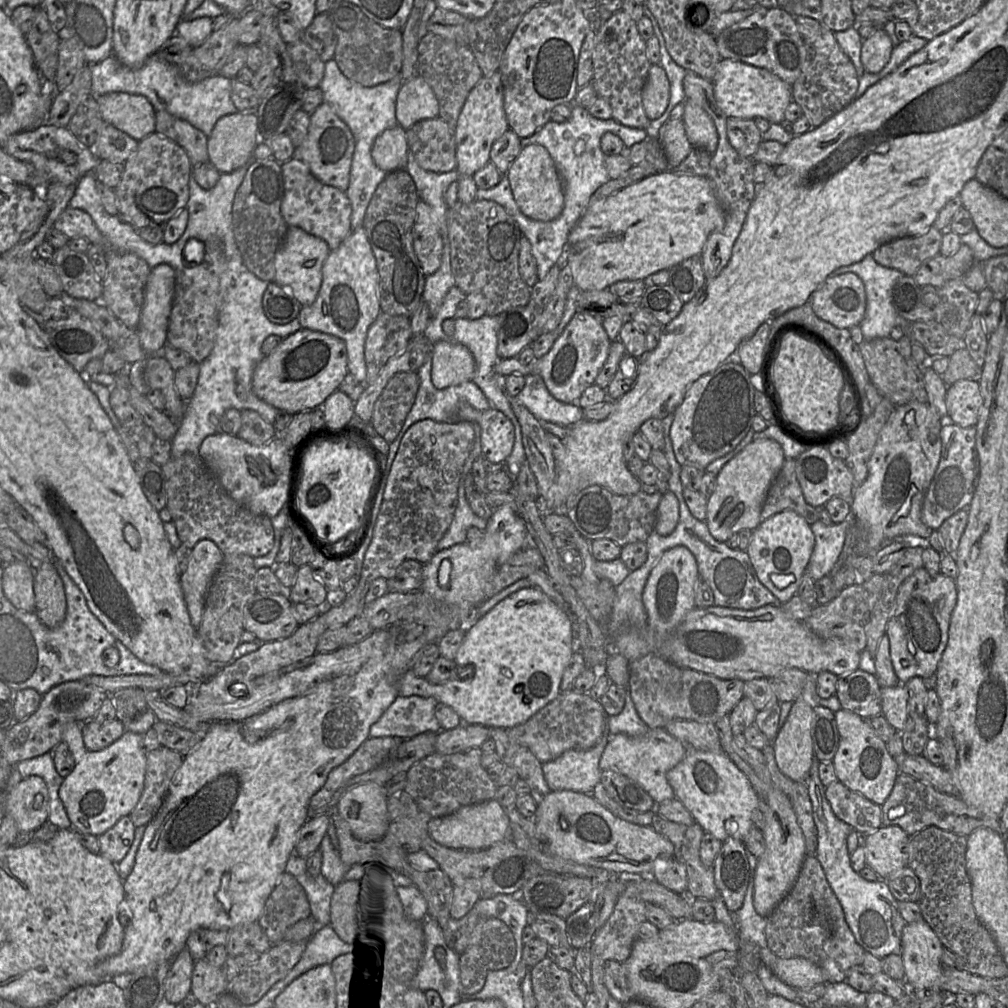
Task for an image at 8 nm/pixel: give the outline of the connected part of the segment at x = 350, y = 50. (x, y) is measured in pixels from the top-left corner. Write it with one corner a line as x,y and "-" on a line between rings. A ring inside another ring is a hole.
335,1
325,13
320,14
326,14
331,22
337,37
334,60
349,80
365,87
373,87
400,74
403,62
401,30
385,28
375,23
357,5
348,1

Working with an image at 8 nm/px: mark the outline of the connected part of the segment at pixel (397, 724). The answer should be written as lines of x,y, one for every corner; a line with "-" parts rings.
398,695
380,719
371,725
369,737
406,740
425,732
439,733
442,728
435,716
438,703
433,697

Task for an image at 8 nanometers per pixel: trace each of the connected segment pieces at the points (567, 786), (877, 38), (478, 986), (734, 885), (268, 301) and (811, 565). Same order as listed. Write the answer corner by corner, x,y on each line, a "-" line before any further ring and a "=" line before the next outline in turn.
606,724
605,733
592,748
566,750
558,758
543,763
544,777
550,790
592,794
595,785
600,782
602,770
599,762
608,740
=
880,28
862,43
861,62
864,70
869,73
879,73
889,62
893,43
887,32
=
497,918
480,919
470,933
468,945
459,958
459,992
462,999
479,992
485,984
487,973
508,967
515,954
516,943
510,928
=
732,837
723,841
713,871
719,896
731,913
736,912
743,905
750,881
750,863
744,842
=
275,281
269,282
263,294
262,304
266,317
276,324
293,321
302,308
291,292
=
850,516
843,522
824,525
820,520
811,525
815,536
815,546
807,565
807,572
814,581
818,581
832,571
842,552
847,530
856,525
856,520

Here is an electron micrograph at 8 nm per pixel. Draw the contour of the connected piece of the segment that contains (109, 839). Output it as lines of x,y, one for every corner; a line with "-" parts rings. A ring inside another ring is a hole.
129,815
121,817
112,828
98,836
100,854
112,863
120,863
133,843
135,830

